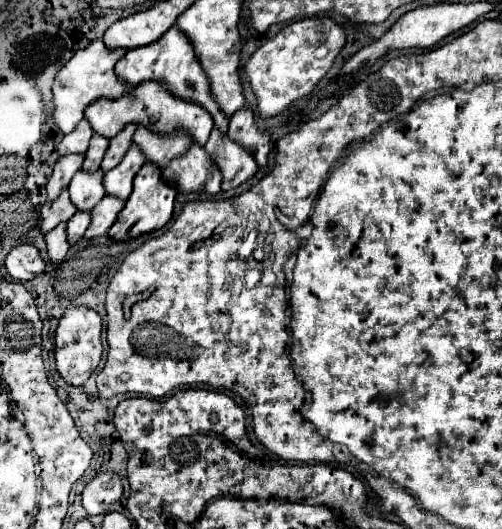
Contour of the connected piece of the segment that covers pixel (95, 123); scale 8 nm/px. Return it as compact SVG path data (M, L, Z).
M143 82L139 90L131 90L131 94L123 94L123 98L115 98L115 102L111 102L111 98L101 98L99 102L87 106L85 118L91 122L93 130L105 138L113 138L117 132L123 130L125 124L135 122L161 134L167 134L173 130L185 130L193 134L197 144L205 146L213 130L211 114L207 114L203 106L195 106L193 102L183 102L183 98L171 98L171 94L167 94L167 90L159 86L159 82Z

